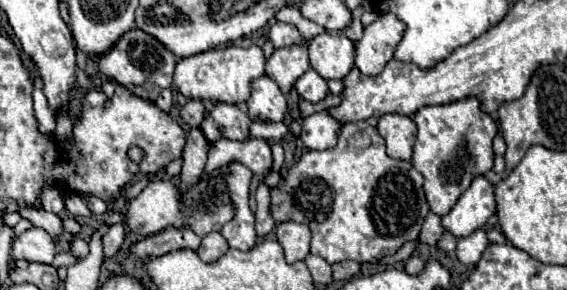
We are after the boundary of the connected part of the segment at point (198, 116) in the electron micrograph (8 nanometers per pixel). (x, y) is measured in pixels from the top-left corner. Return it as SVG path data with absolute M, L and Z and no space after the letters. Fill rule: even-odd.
M188 100L182 108L180 108L180 118L188 124L188 126L200 126L202 118L204 118L204 104L200 100Z

